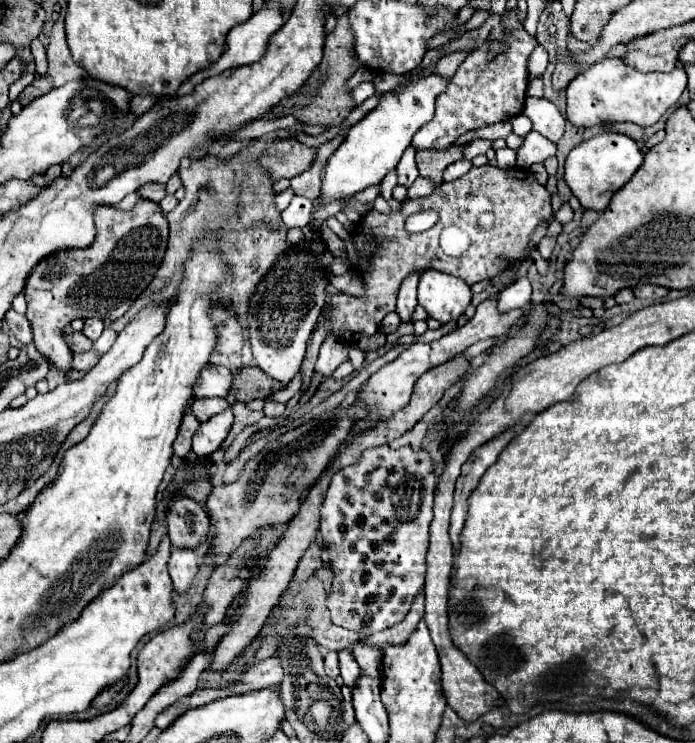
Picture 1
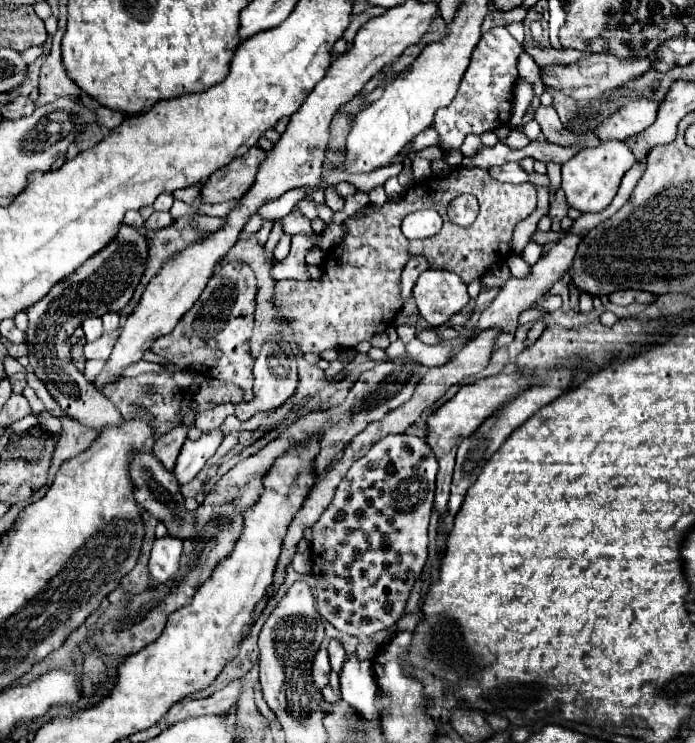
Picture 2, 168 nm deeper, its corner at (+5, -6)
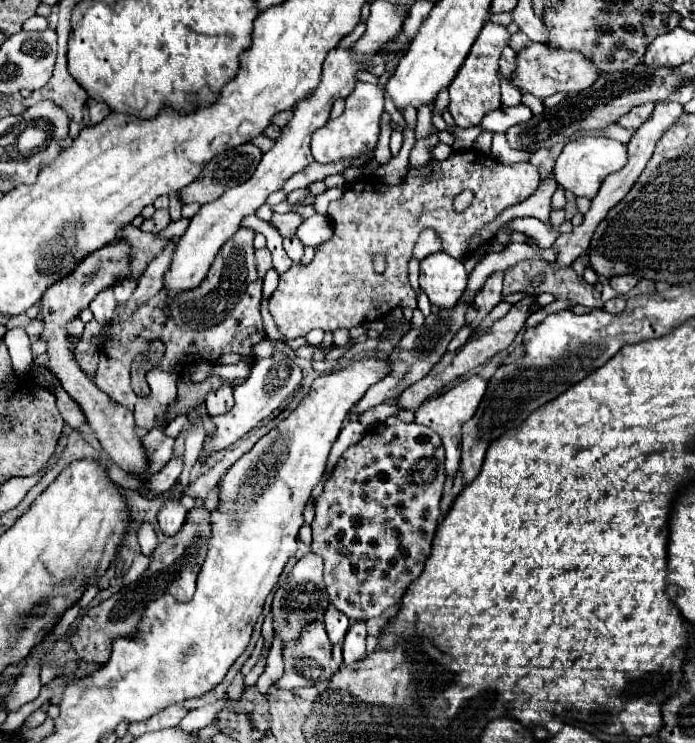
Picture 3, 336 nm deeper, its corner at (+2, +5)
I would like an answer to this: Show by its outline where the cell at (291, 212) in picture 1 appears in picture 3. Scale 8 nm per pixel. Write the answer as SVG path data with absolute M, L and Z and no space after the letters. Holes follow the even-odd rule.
M285 237L283 239L283 249L295 263L299 263L299 259L303 257L303 243L297 237Z

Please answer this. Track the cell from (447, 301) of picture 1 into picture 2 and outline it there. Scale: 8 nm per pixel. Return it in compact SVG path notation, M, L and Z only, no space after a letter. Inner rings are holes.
M426 270L416 286L414 298L430 326L446 324L454 314L458 314L470 300L466 292L466 284L448 270Z

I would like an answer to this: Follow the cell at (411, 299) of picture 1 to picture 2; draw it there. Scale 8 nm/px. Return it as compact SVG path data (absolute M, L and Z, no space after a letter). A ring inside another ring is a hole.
M414 256L414 258L410 258L410 260L406 262L404 272L402 272L402 298L404 298L404 300L412 296L412 288L414 288L414 284L416 284L418 276L420 276L424 270L428 270L428 268L430 268L430 264L426 264L426 260L424 260L422 256Z

